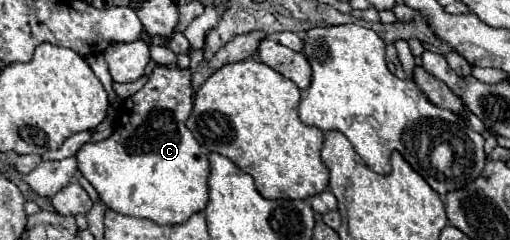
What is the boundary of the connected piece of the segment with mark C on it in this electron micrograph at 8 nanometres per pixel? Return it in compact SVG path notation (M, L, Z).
M158 64L142 90L122 102L120 116L130 118L120 118L116 130L106 140L86 142L78 148L78 170L110 210L148 218L156 224L180 224L206 208L210 162L186 128L190 110L190 70Z

